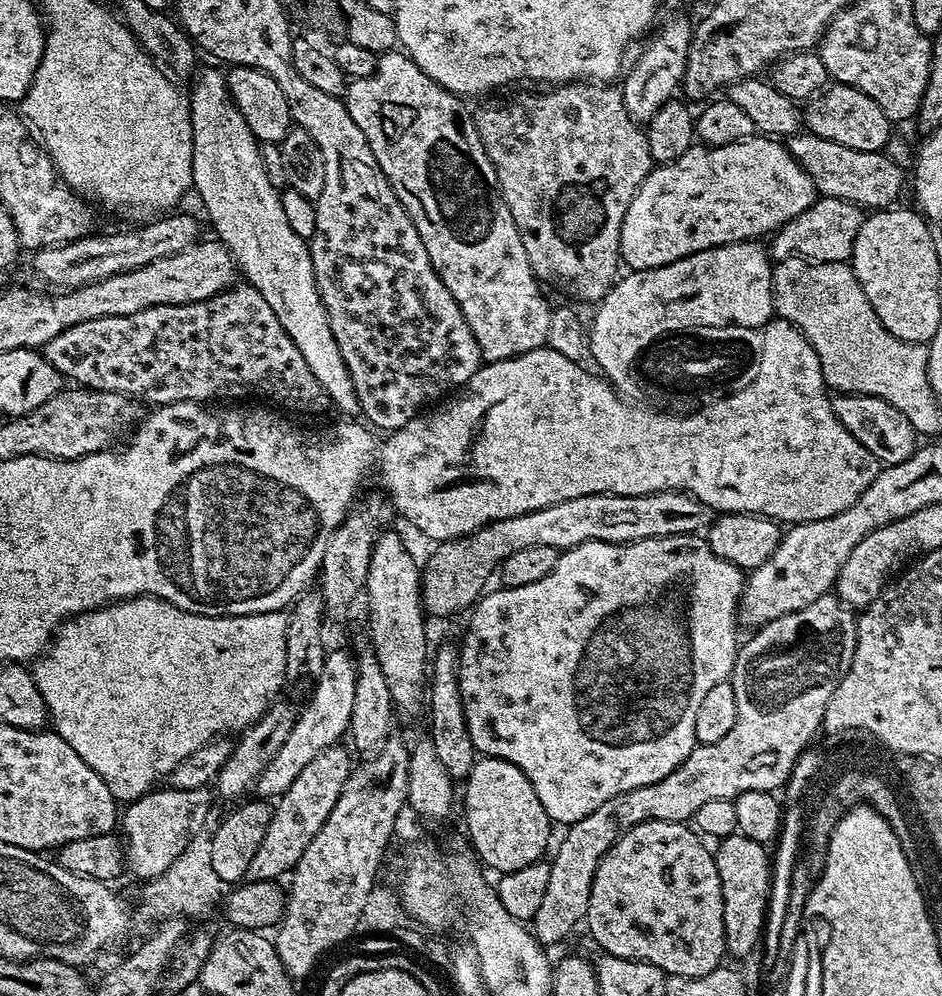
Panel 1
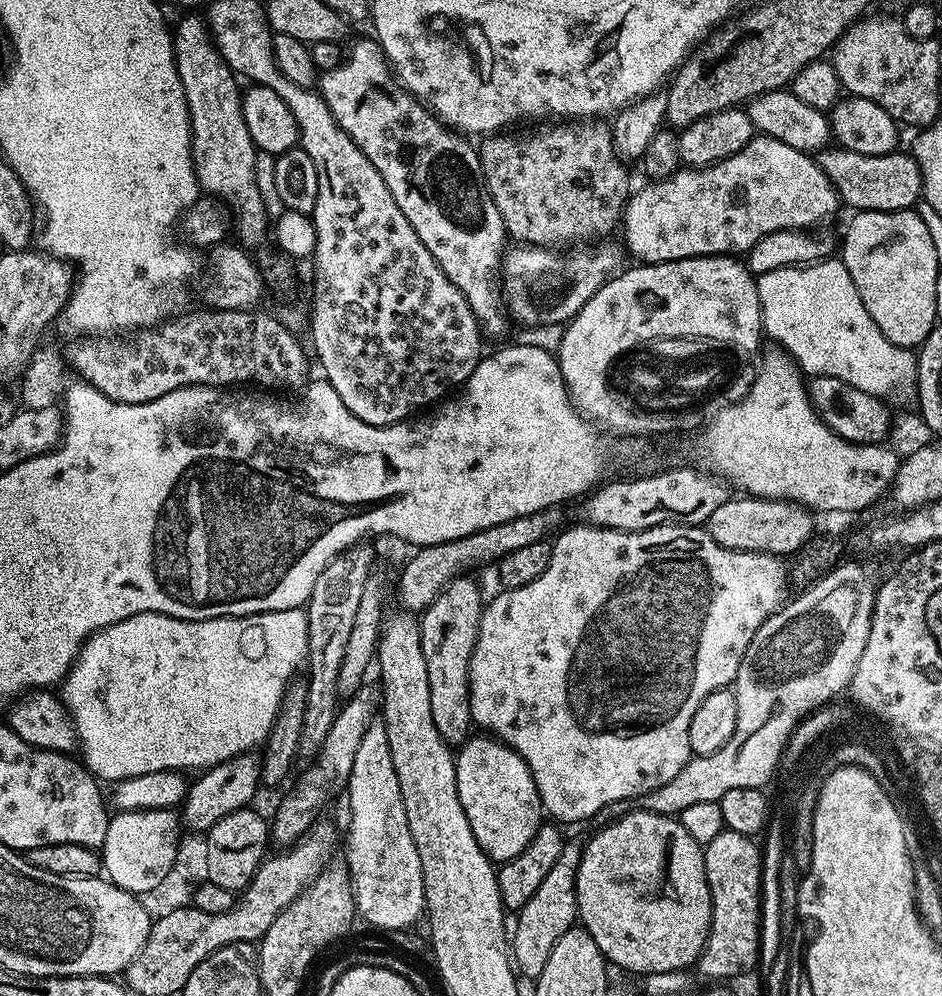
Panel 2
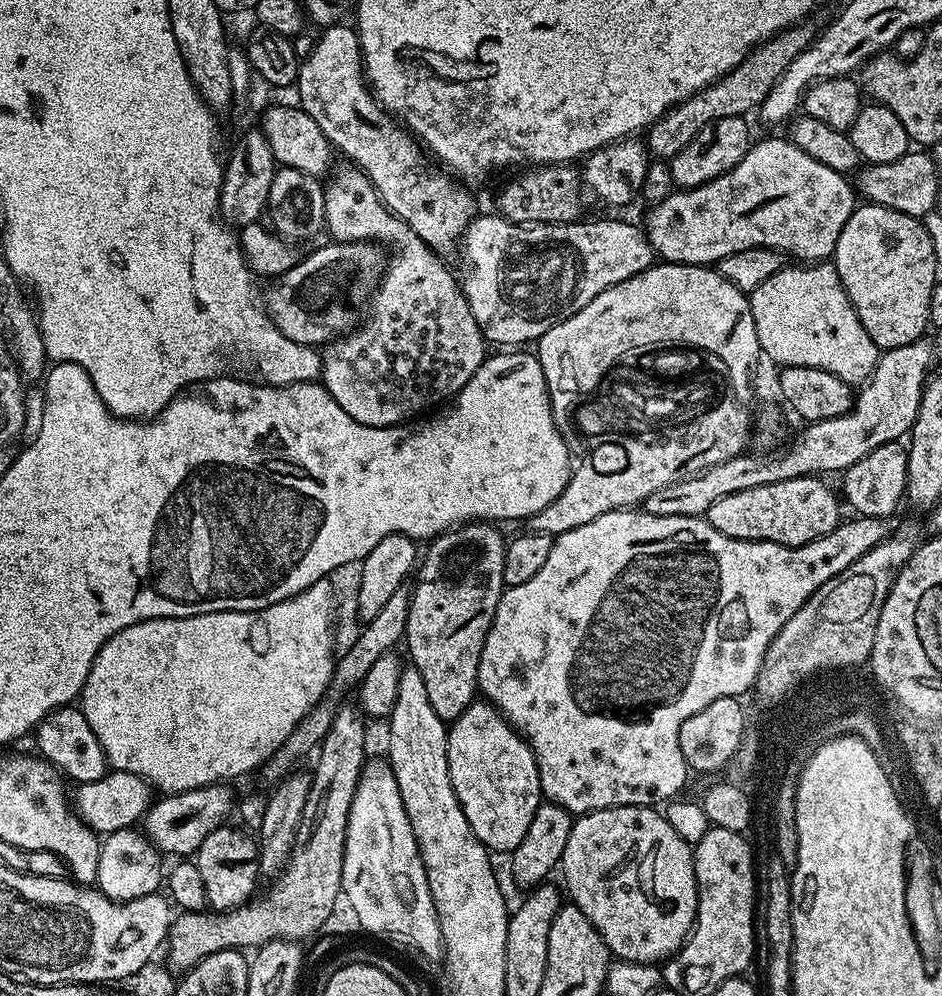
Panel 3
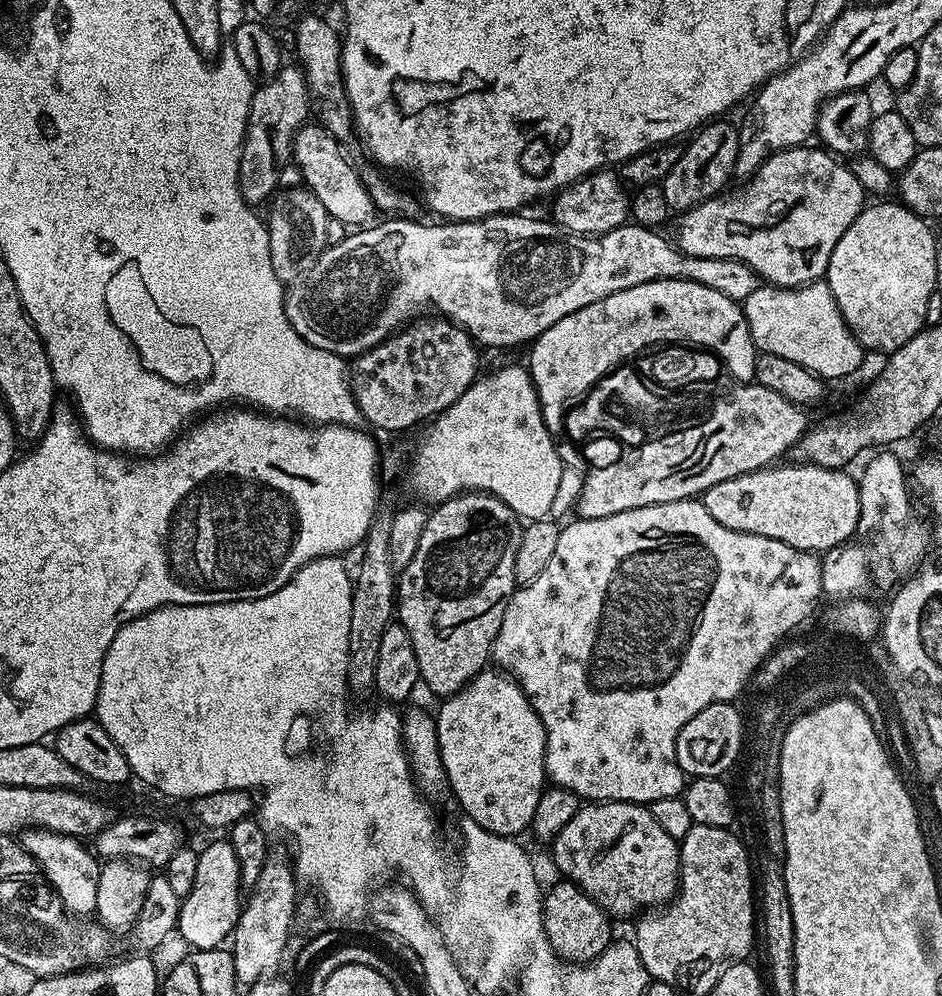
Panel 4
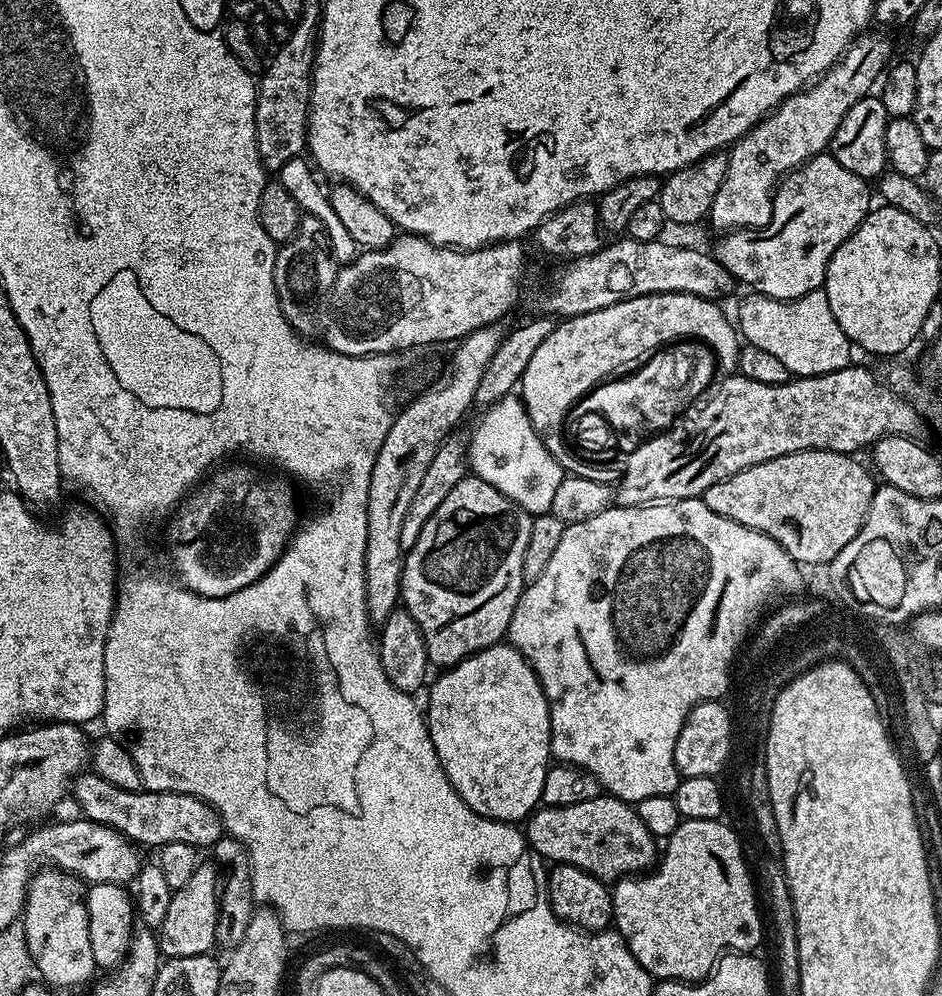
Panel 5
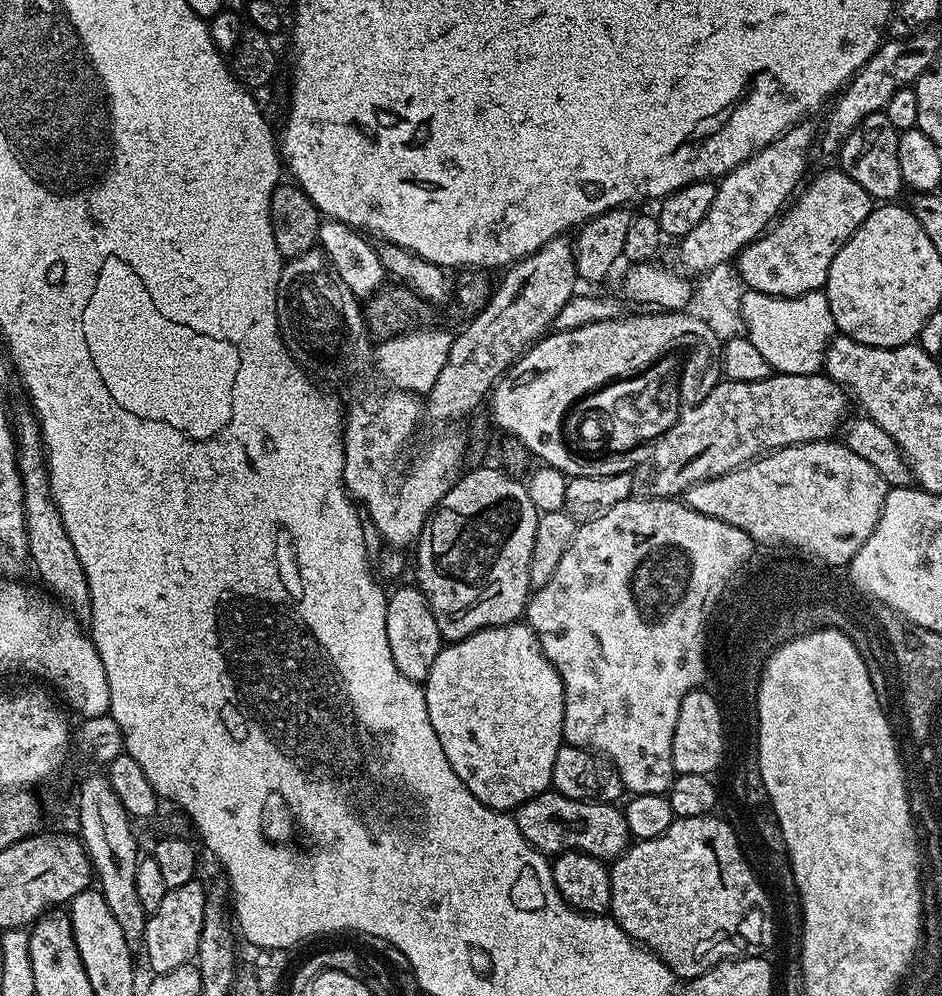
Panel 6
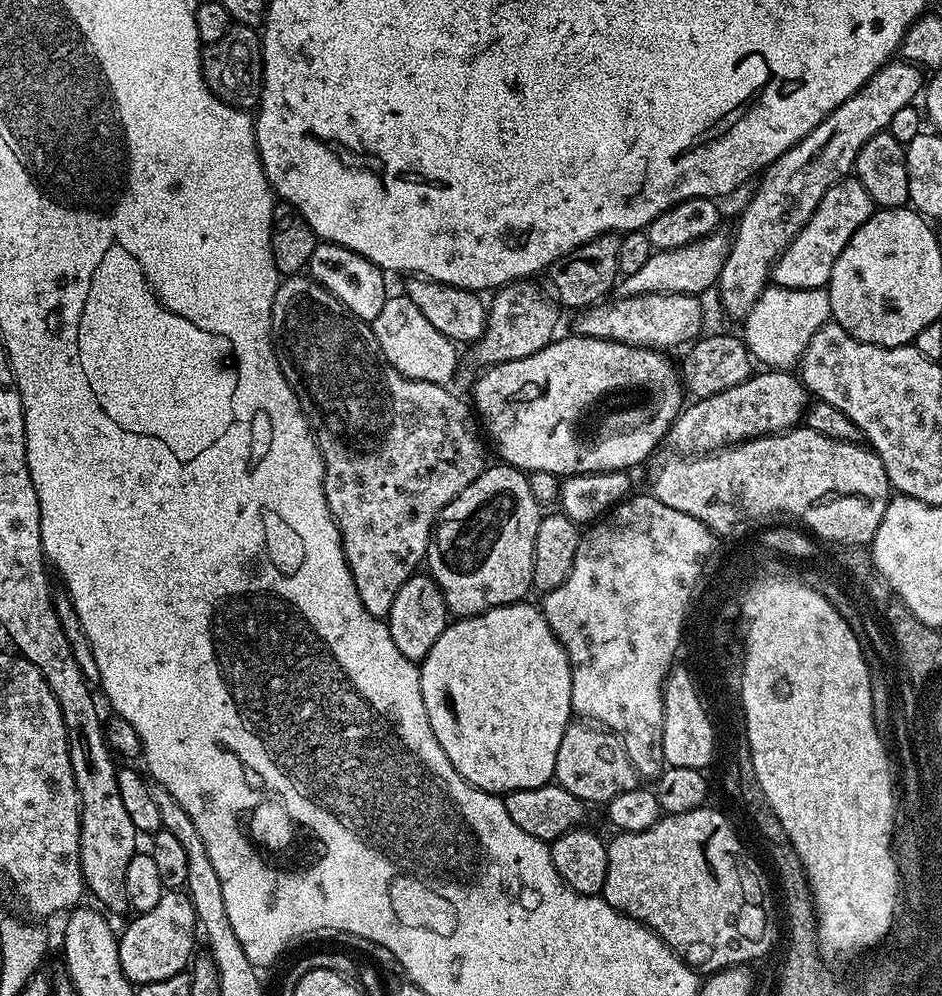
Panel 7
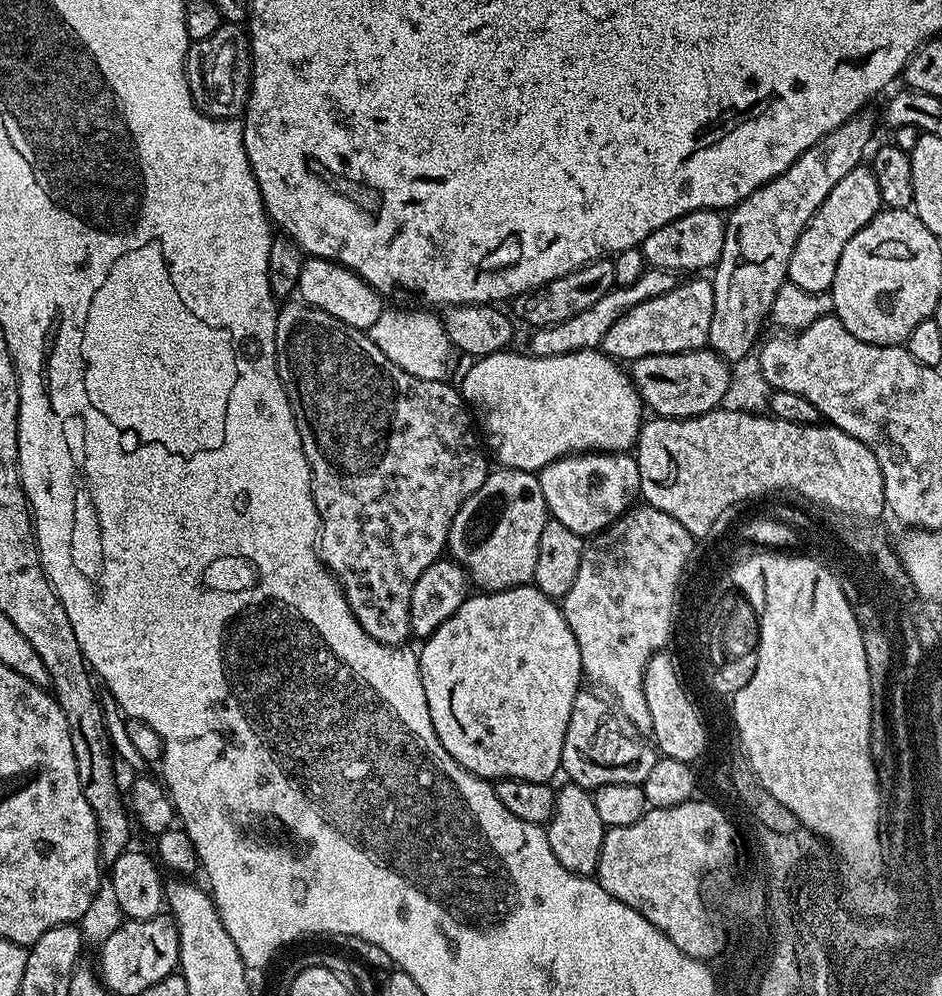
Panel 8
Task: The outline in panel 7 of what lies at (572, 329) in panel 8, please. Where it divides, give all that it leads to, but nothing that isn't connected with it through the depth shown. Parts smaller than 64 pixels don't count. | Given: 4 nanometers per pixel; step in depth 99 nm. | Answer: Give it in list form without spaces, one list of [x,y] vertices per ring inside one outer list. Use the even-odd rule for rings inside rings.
[[[724,230],[711,232],[706,238],[690,242],[674,250],[653,251],[650,259],[635,274],[623,277],[618,284],[620,296],[641,296],[642,294],[686,294],[700,296],[707,288],[717,287],[722,266],[730,254],[732,237]]]

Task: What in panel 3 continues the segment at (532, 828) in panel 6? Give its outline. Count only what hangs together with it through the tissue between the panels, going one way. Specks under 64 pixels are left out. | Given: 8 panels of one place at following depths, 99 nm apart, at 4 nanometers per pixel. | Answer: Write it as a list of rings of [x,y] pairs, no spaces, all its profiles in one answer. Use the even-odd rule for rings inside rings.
[[[627,804],[626,806],[618,806],[617,808],[603,808],[602,810],[594,810],[593,812],[585,812],[577,815],[572,822],[570,839],[566,842],[566,850],[562,850],[558,872],[559,875],[564,875],[562,888],[566,893],[567,899],[571,903],[576,904],[578,910],[582,910],[582,914],[586,914],[586,918],[590,918],[590,926],[594,926],[594,930],[598,930],[602,942],[606,942],[609,953],[617,961],[623,962],[628,966],[656,966],[665,960],[669,960],[679,948],[684,947],[684,943],[688,940],[688,936],[696,924],[698,886],[694,878],[693,851],[693,845],[686,843],[671,828],[670,822],[666,822],[664,815],[657,811],[655,807],[645,806],[643,804]]]

